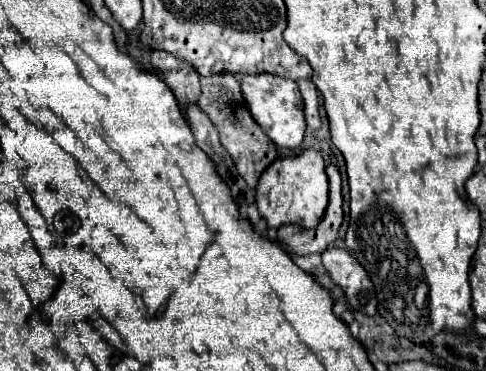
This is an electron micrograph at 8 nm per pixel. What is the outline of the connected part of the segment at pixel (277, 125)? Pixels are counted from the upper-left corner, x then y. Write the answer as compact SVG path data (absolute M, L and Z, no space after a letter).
M243 76L241 78L243 98L247 102L247 108L253 116L253 120L267 132L267 136L281 148L299 148L305 136L305 116L303 116L303 98L299 94L299 88L293 80L281 78L281 76Z

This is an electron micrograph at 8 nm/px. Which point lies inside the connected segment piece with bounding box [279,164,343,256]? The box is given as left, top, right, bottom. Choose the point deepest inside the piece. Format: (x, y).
(303, 241)

